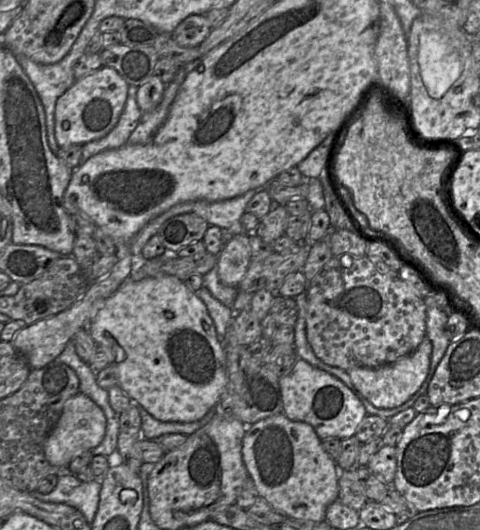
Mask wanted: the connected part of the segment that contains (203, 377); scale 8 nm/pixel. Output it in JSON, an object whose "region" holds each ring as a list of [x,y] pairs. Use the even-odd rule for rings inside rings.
{"region":[[[173,276],[126,280],[89,323],[97,344],[110,350],[110,365],[118,370],[125,394],[162,422],[195,422],[221,399],[228,382],[223,342],[219,339],[205,303],[184,281]]]}

